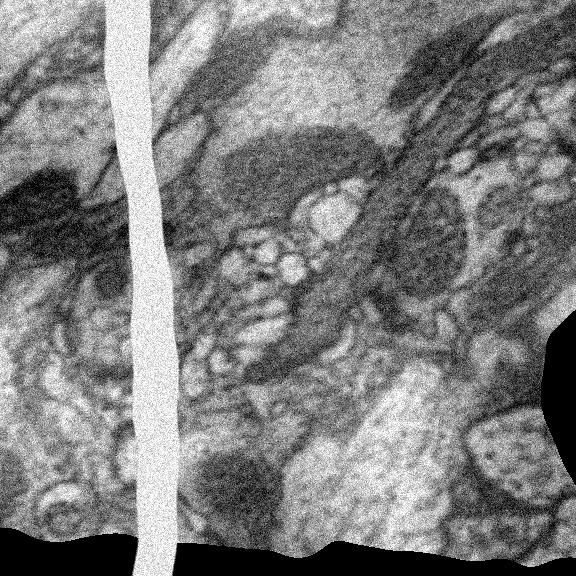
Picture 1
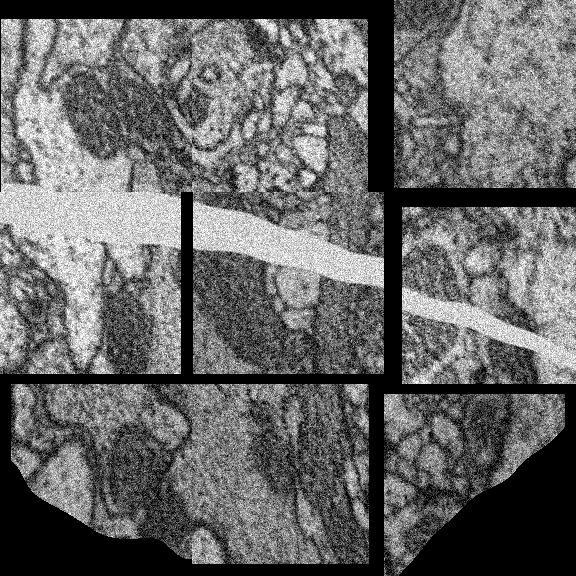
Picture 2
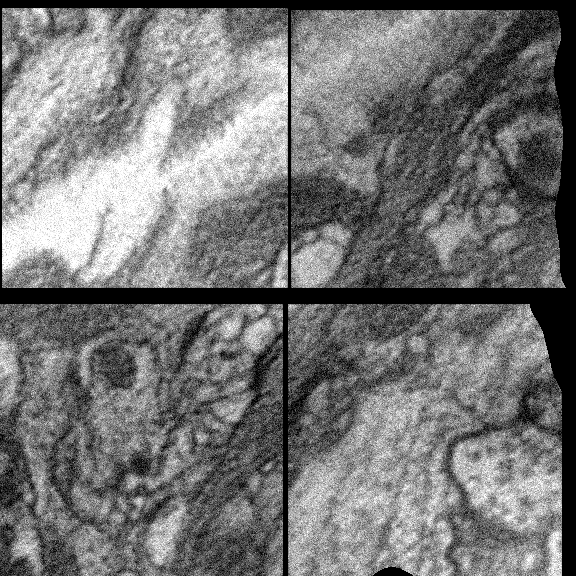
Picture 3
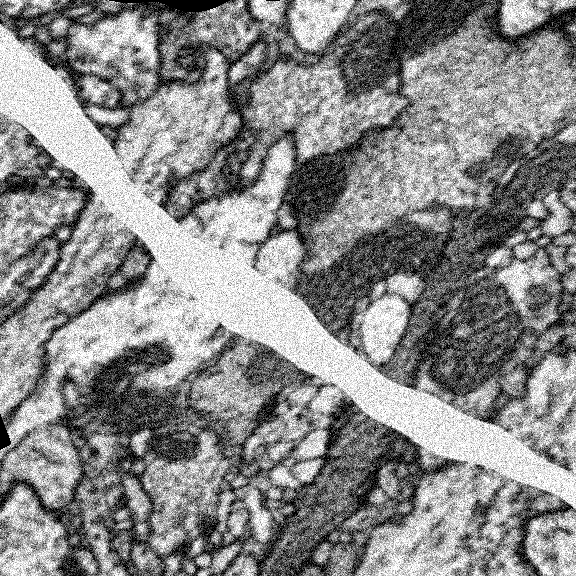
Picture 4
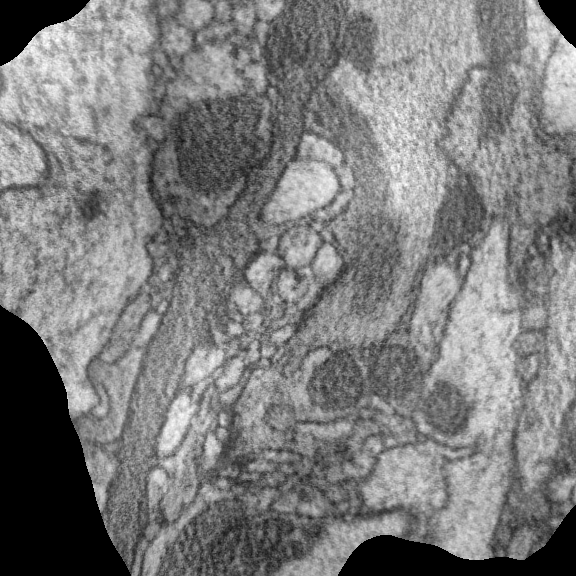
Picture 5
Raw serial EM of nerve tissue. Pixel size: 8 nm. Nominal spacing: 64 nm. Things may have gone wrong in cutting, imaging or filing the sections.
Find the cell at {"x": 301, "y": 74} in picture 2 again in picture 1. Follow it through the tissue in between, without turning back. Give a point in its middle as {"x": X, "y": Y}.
{"x": 195, "y": 378}

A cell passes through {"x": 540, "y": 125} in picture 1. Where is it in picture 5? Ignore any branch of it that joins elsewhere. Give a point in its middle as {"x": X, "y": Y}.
{"x": 243, "y": 16}

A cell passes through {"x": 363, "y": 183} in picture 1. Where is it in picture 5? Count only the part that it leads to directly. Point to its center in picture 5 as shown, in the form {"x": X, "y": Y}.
{"x": 314, "y": 148}

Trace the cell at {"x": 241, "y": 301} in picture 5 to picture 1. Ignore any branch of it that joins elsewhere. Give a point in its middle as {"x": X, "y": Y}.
{"x": 271, "y": 332}

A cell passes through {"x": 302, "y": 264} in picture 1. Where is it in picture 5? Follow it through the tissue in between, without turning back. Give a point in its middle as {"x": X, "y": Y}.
{"x": 299, "y": 245}

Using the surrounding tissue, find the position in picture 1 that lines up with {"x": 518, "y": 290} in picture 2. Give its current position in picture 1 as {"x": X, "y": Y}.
{"x": 484, "y": 332}

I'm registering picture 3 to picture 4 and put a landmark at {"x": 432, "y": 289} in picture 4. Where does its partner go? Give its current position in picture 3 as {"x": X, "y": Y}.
{"x": 365, "y": 244}

